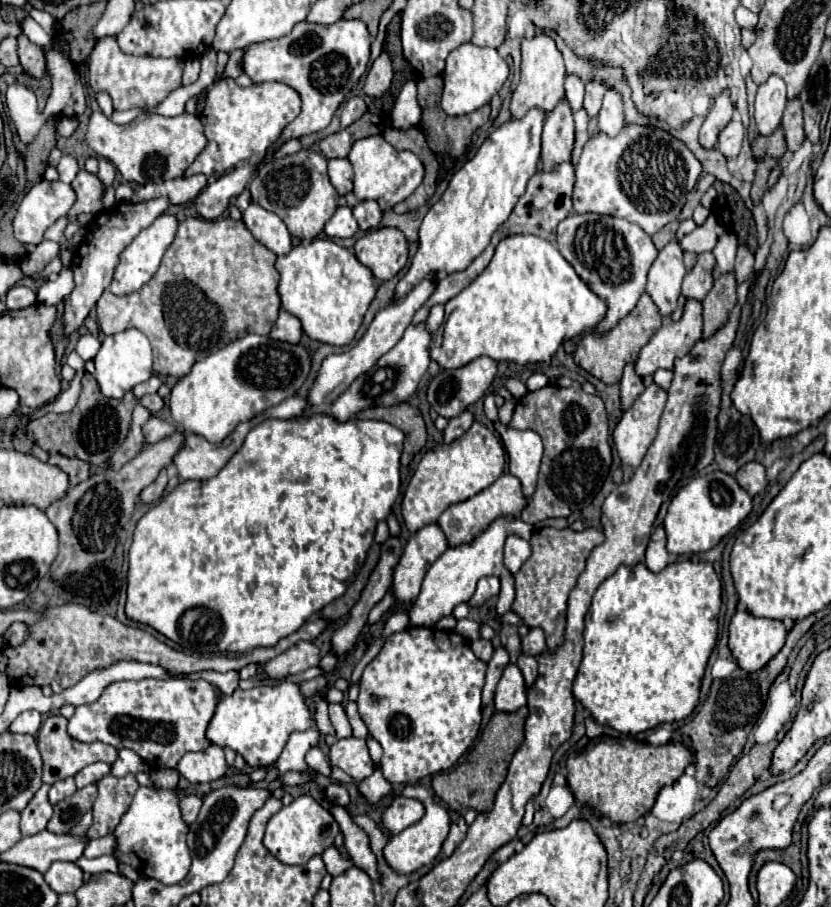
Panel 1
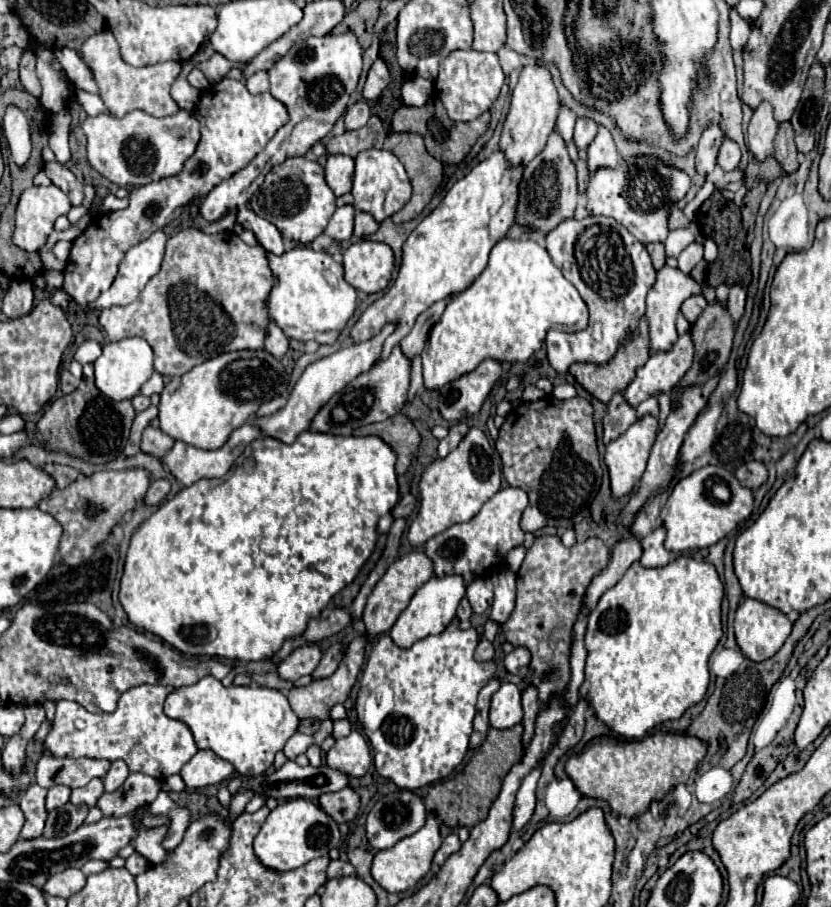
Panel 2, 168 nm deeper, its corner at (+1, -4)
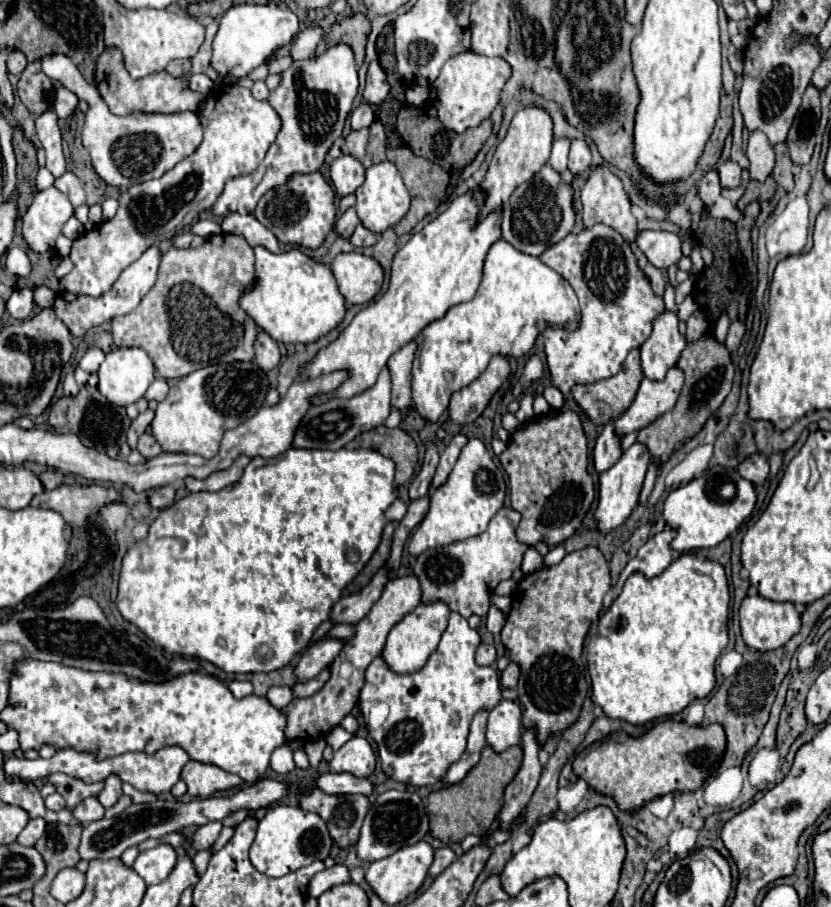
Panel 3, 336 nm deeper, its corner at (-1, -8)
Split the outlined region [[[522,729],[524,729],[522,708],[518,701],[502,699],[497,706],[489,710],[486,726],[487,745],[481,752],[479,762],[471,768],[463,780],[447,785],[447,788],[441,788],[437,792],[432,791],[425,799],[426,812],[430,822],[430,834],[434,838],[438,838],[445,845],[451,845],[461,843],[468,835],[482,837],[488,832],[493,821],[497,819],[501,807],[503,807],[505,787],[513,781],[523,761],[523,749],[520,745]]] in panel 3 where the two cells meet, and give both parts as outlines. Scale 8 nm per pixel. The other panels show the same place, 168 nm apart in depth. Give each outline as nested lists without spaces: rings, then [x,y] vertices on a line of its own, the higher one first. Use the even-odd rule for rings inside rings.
[[[502,699],[489,710],[486,742],[496,752],[520,745],[522,741],[522,708],[518,701]]]
[[[486,745],[476,766],[463,780],[437,792],[432,791],[425,799],[426,812],[430,822],[430,834],[445,845],[461,843],[468,835],[482,837],[497,819],[504,803],[505,787],[513,781],[523,761],[521,745],[496,752]]]

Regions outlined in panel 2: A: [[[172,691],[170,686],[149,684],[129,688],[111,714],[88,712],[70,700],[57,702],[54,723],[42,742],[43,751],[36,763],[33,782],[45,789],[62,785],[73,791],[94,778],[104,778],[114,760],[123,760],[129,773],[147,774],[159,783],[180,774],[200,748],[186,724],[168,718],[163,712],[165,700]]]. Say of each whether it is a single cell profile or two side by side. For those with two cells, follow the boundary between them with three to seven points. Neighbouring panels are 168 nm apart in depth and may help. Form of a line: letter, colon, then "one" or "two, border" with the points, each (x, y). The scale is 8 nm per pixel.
A: two, border (43, 751), (58, 757), (88, 757), (107, 759), (110, 762)

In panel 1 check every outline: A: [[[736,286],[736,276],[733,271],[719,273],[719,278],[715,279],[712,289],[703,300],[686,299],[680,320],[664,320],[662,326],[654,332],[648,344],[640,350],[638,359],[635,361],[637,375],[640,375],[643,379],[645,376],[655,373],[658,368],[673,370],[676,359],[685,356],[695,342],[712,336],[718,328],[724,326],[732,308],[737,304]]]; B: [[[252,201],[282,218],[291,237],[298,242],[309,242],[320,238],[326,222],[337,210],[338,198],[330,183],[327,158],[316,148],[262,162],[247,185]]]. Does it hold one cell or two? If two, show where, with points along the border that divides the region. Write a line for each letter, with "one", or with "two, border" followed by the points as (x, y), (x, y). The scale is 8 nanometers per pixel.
A: two, border (701, 300), (701, 336), (703, 338)
B: one

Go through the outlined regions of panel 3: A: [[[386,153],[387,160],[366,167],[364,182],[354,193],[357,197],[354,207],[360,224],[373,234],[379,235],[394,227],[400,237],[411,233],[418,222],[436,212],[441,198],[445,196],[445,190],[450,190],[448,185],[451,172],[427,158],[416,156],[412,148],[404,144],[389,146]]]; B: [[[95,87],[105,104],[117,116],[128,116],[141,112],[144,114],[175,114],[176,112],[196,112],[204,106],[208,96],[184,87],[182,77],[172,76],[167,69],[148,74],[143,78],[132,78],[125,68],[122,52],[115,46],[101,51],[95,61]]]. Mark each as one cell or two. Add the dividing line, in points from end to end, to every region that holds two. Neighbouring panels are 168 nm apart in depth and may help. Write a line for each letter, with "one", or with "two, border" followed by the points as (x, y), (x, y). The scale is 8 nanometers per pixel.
A: two, border (387, 160), (396, 166), (409, 195), (408, 210), (394, 227)
B: one

